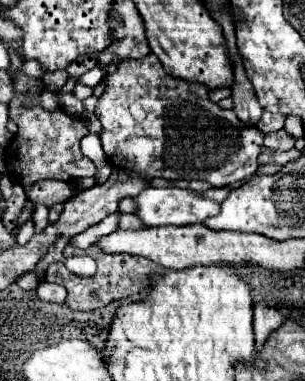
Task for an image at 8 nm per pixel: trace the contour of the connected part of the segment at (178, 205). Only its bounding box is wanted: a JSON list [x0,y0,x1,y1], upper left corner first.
[133,189,219,225]

